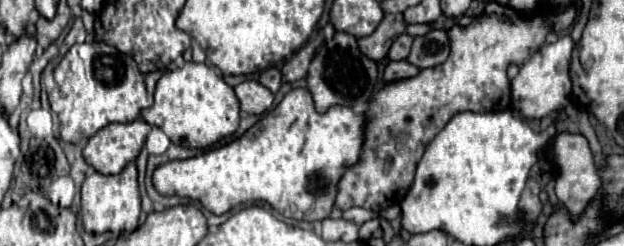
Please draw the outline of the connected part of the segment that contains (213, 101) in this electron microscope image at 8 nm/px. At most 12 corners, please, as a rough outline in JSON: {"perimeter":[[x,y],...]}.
{"perimeter":[[214,68],[162,74],[142,118],[178,146],[236,132],[240,108]]}

